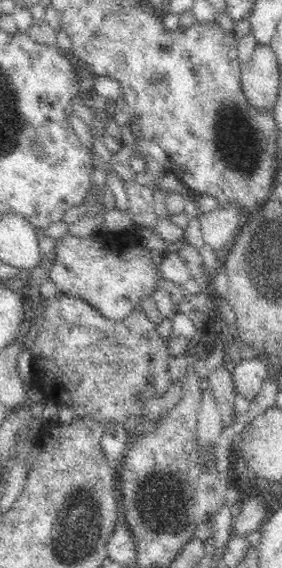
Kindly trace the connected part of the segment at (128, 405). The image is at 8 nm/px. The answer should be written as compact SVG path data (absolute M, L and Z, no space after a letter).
M61 294L46 300L44 316L38 326L38 334L31 353L32 378L35 386L41 389L48 403L59 406L74 403L81 418L96 418L104 424L122 423L128 435L141 429L145 419L141 414L144 400L151 396L162 396L169 384L167 371L167 341L160 341L154 330L155 324L146 319L142 309L137 309L128 319L121 322L108 322L86 302Z

